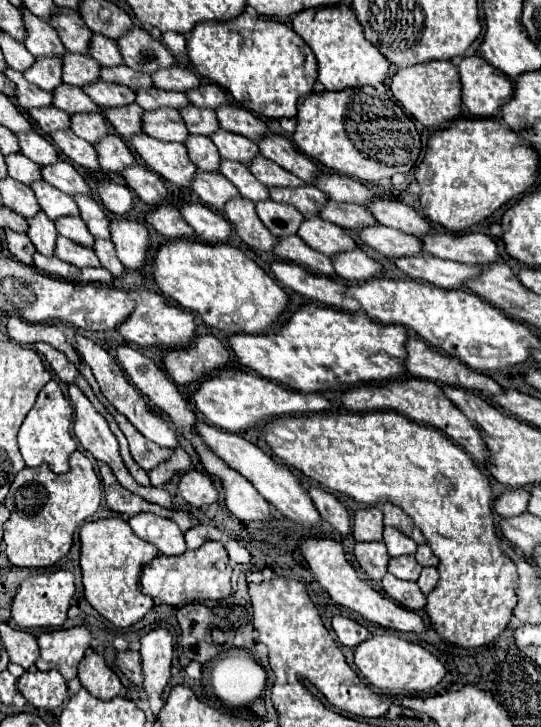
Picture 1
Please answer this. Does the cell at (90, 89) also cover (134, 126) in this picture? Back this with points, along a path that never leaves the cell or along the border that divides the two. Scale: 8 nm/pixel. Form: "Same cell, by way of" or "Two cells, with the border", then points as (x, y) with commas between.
Two cells, with the border (99, 108), (120, 108), (125, 107), (127, 104), (132, 104), (133, 102), (135, 102)

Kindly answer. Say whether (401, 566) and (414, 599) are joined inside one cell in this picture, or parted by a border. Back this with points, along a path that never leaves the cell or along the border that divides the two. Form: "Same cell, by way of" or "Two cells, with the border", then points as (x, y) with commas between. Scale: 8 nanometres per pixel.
Two cells, with the border (388, 573), (393, 574), (393, 576), (396, 576), (401, 580), (417, 581)

